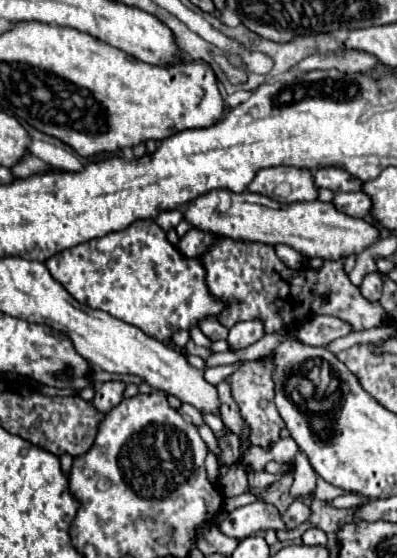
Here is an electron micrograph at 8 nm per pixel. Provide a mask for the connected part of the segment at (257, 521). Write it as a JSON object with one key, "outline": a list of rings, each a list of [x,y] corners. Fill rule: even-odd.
{"outline":[[[259,500],[241,508],[235,508],[233,512],[227,514],[227,518],[223,518],[217,528],[225,534],[225,536],[233,536],[233,538],[247,538],[251,534],[257,532],[265,532],[265,530],[281,530],[285,528],[285,524],[281,522],[281,516],[277,512],[275,506]]]}

